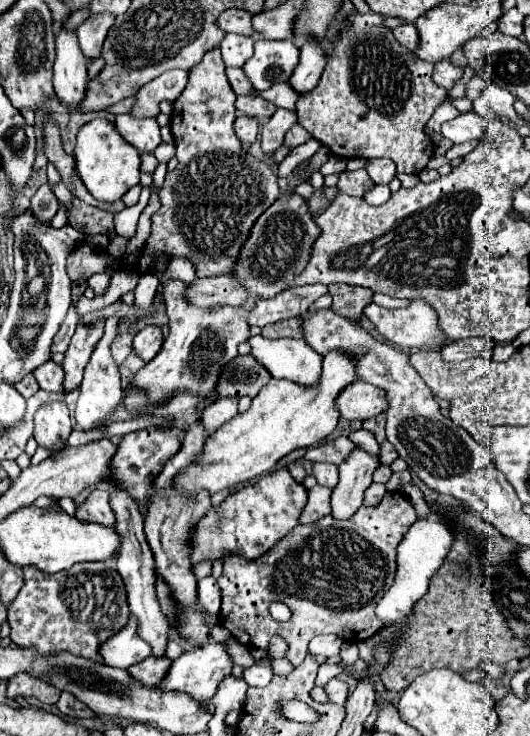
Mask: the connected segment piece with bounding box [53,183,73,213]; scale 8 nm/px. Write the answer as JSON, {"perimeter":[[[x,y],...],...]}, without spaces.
{"perimeter":[[[59,183],[57,187],[53,187],[53,193],[55,193],[55,197],[59,199],[61,207],[65,207],[65,211],[69,213],[69,211],[71,211],[71,201],[73,201],[71,191],[69,191],[69,189],[65,189],[65,185],[63,185],[63,183]]]}

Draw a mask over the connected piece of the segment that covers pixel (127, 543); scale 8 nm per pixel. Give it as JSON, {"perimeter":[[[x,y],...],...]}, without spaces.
{"perimeter":[[[113,489],[109,495],[109,503],[111,503],[111,509],[117,519],[117,531],[123,537],[115,569],[123,577],[123,583],[127,589],[127,599],[129,599],[129,609],[137,617],[139,637],[151,645],[155,657],[163,657],[167,641],[169,641],[169,621],[165,619],[165,615],[161,615],[161,607],[157,603],[157,591],[155,591],[157,573],[155,573],[153,553],[149,551],[149,545],[145,543],[143,517],[139,513],[139,505],[133,499],[133,495],[129,495],[129,491],[125,491],[125,489]]]}

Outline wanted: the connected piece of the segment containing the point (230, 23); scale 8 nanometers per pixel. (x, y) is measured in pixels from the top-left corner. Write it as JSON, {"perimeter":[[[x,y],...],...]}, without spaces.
{"perimeter":[[[229,9],[225,13],[221,13],[219,17],[219,27],[223,27],[229,33],[239,33],[239,35],[257,35],[257,31],[253,31],[253,23],[251,23],[253,15],[249,11],[241,11],[241,9]]]}

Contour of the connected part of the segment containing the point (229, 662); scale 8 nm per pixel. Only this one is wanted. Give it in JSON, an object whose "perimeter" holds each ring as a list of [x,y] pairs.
{"perimeter":[[[211,641],[209,645],[203,645],[203,647],[195,647],[191,651],[185,651],[179,659],[173,661],[169,673],[165,675],[165,679],[159,683],[161,689],[171,689],[171,691],[183,691],[183,693],[189,693],[193,695],[195,699],[211,699],[217,691],[217,685],[227,677],[231,675],[235,663],[227,651],[225,645],[219,645],[215,641]]]}

